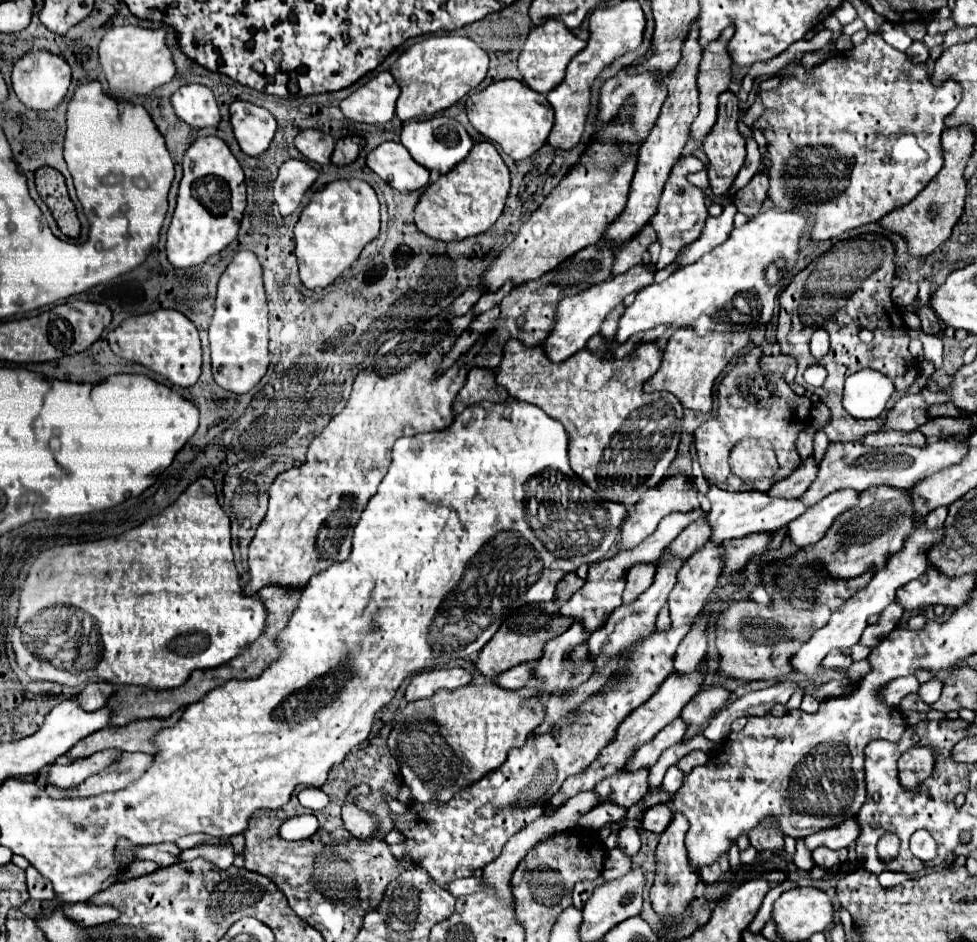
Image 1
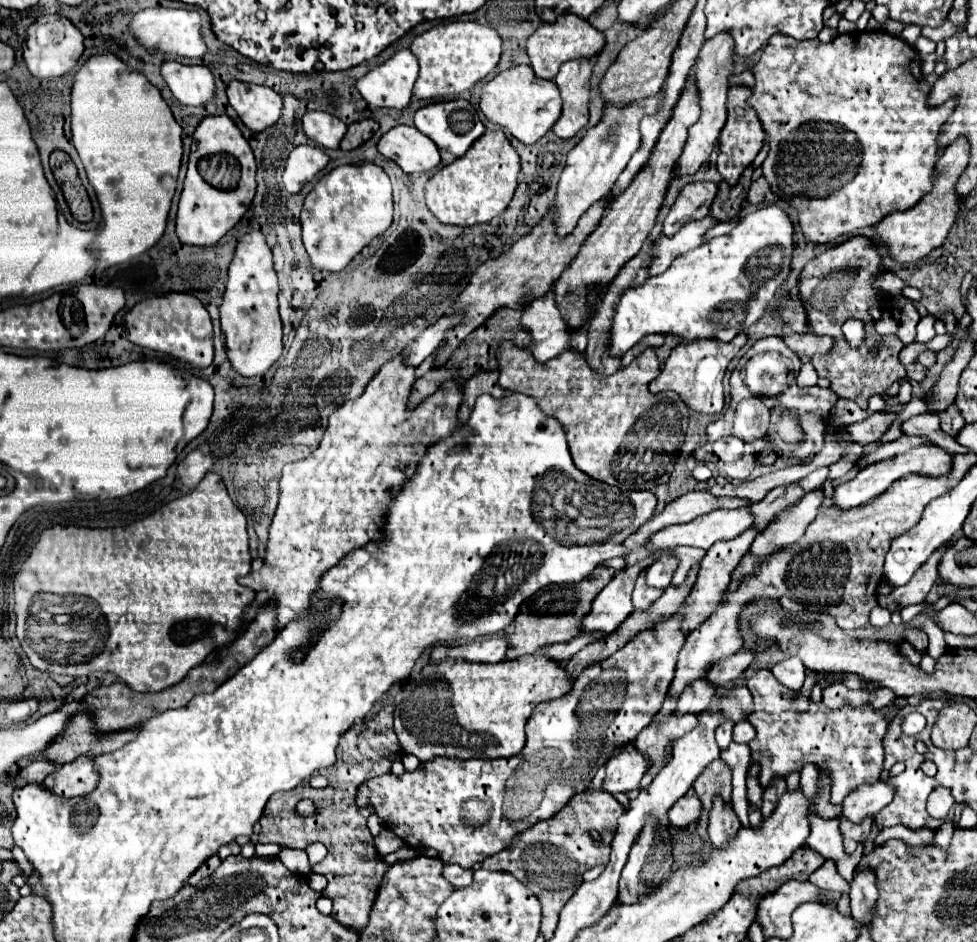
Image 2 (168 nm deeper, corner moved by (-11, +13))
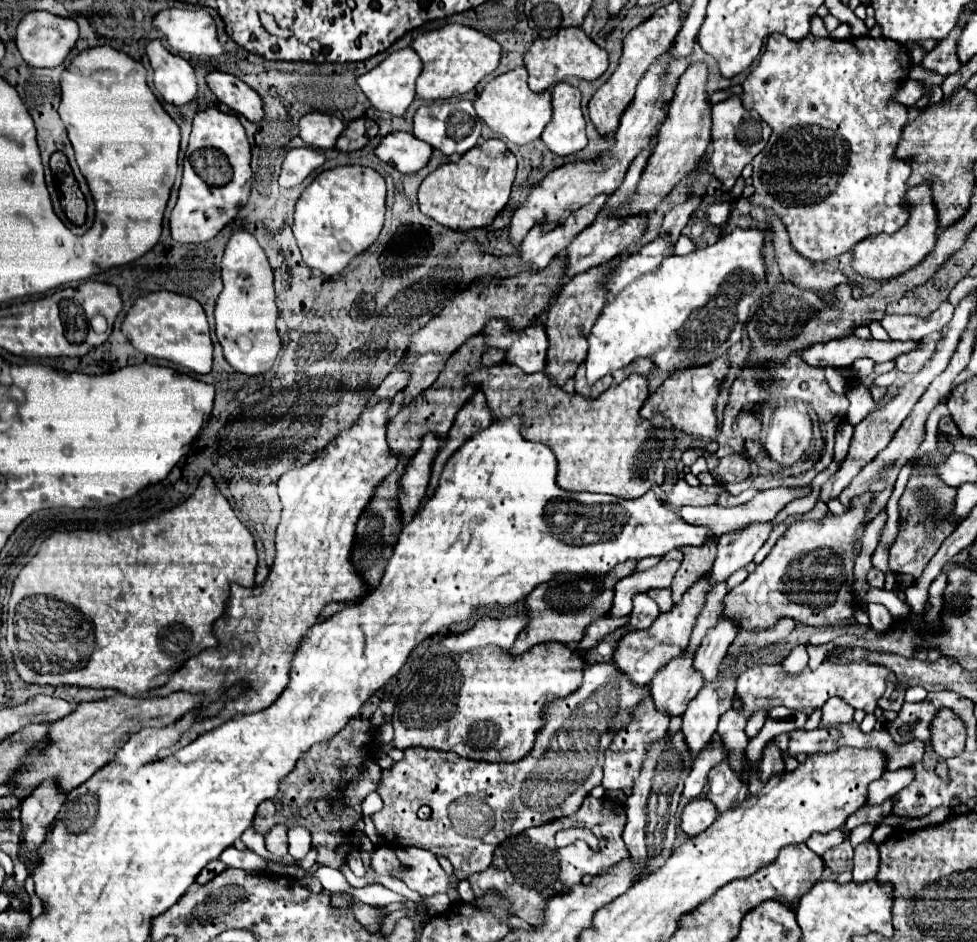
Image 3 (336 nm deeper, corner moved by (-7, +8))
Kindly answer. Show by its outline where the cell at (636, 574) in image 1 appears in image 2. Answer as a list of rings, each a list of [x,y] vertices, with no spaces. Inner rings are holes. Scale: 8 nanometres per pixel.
[[[644,571],[638,575],[638,581],[636,581],[636,587],[634,587],[634,593],[632,593],[632,601],[634,601],[634,607],[636,609],[648,609],[652,605],[652,601],[656,601],[656,597],[662,595],[662,589],[654,589],[654,587],[648,587],[646,581],[644,581]]]

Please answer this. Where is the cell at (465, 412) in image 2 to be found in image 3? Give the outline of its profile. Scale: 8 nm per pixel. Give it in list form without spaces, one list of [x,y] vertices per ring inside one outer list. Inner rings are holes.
[[[478,390],[464,406],[462,410],[456,414],[456,420],[444,440],[444,448],[440,448],[434,466],[432,466],[432,478],[430,478],[430,486],[428,486],[428,494],[432,494],[432,490],[436,488],[436,482],[440,478],[440,472],[444,468],[444,462],[476,432],[488,428],[488,424],[492,422],[492,410],[486,404],[486,396]]]

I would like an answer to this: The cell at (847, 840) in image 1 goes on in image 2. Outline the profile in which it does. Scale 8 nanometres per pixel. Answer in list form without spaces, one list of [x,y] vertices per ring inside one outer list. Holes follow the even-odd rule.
[[[886,781],[860,785],[856,787],[856,791],[848,793],[848,797],[844,799],[842,817],[854,823],[860,823],[864,817],[876,815],[882,807],[886,807],[892,801],[892,797],[894,797],[894,789]]]

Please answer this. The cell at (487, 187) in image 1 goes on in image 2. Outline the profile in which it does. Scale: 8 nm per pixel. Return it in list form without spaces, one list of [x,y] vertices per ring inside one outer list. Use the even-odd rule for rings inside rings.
[[[486,131],[472,149],[454,163],[438,169],[426,183],[426,205],[428,209],[448,225],[470,227],[476,223],[492,221],[500,215],[518,185],[520,157],[502,131]]]

